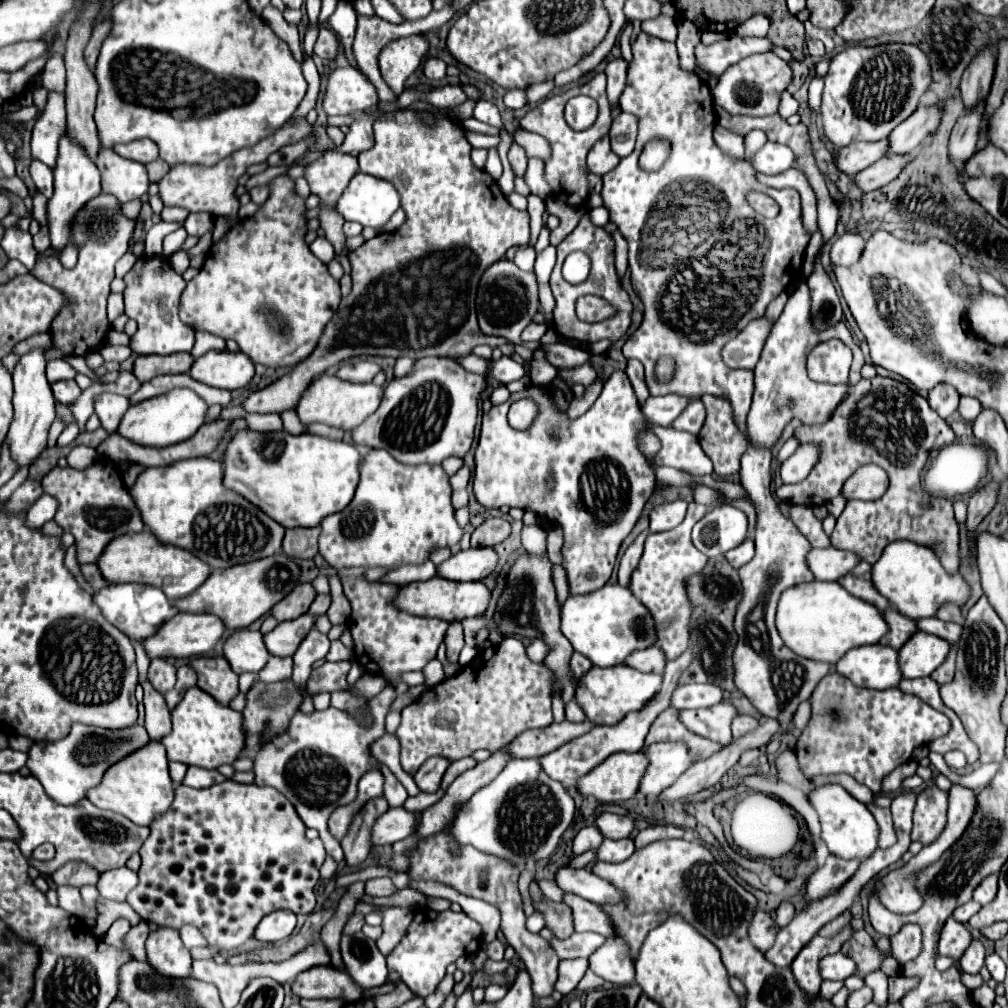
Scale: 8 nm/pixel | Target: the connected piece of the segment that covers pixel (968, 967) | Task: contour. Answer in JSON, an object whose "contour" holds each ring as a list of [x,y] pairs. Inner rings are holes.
{"contour":[[[972,940],[970,946],[968,946],[968,950],[964,952],[964,956],[960,958],[962,970],[970,972],[970,974],[980,972],[980,968],[984,966],[984,956],[986,956],[986,950],[984,950],[982,940]]]}

